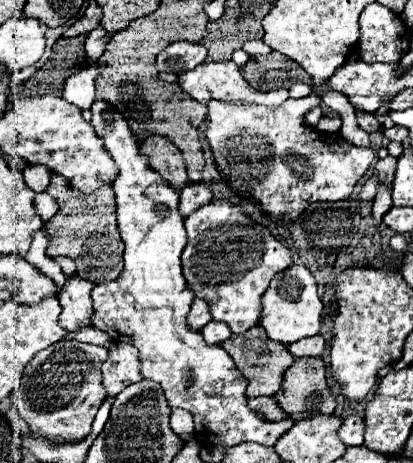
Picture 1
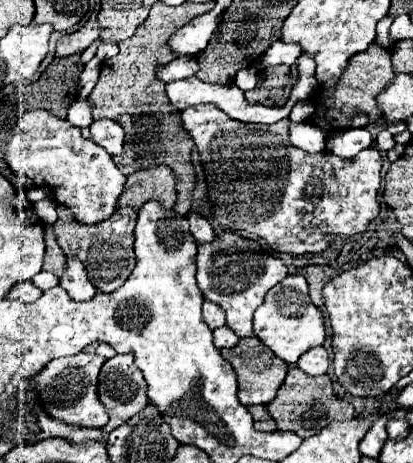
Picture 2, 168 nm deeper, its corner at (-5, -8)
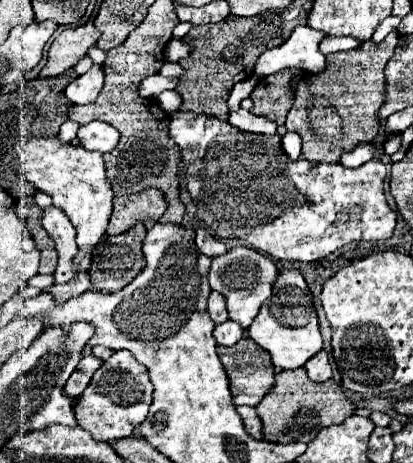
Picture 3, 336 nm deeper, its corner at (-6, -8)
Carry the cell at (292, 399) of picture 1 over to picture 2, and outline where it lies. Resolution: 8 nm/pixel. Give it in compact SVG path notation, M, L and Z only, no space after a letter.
M291 366L283 386L277 392L277 398L273 402L269 402L267 410L273 416L273 420L277 422L279 430L291 430L301 438L309 438L309 436L321 432L321 428L325 428L331 422L341 422L341 420L355 418L353 406L347 404L345 400L339 400L333 394L331 378L327 374L313 378L297 366Z

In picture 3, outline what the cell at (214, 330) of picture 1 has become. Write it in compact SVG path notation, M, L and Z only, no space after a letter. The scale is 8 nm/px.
M226 320L224 324L218 324L214 328L214 338L218 344L222 346L232 346L236 344L240 338L244 336L244 328L238 324L238 322L232 322L232 320Z

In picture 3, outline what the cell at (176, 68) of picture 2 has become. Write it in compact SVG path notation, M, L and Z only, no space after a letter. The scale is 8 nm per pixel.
M152 74L140 82L138 94L142 98L156 98L164 90L174 90L176 84L178 84L178 78L164 78L160 74Z

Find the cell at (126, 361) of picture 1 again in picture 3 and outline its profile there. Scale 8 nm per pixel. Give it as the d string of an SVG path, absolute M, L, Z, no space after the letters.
M116 350L92 376L88 388L72 406L80 428L88 430L94 440L114 442L118 438L132 436L138 424L144 422L148 406L152 404L152 382L148 370L128 352Z

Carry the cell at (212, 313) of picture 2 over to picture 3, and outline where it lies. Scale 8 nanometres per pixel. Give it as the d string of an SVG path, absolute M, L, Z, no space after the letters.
M210 292L210 296L208 296L208 314L214 320L214 324L222 324L222 322L228 320L226 300L220 292Z

